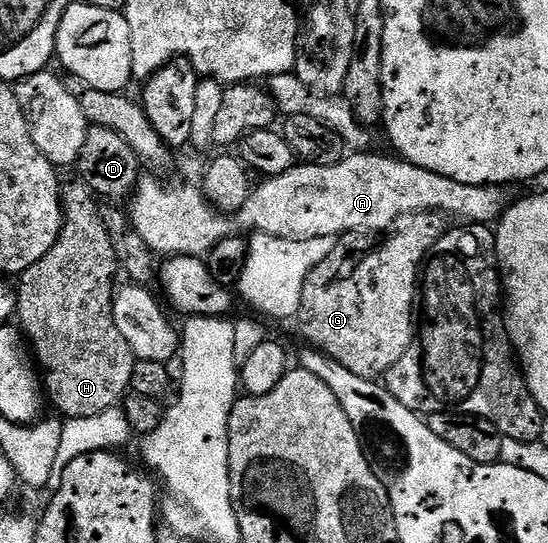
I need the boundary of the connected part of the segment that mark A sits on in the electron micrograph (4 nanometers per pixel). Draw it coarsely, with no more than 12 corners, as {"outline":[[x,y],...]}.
{"outline":[[401,157],[302,163],[251,190],[237,230],[382,233],[436,211],[490,225],[501,186]]}

